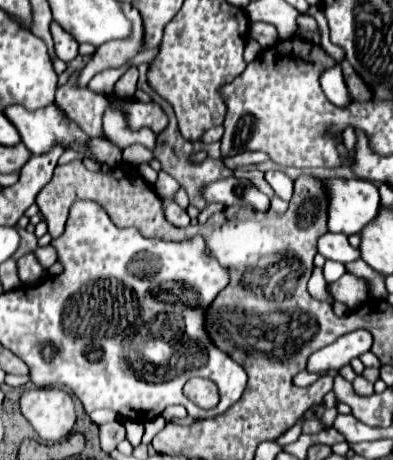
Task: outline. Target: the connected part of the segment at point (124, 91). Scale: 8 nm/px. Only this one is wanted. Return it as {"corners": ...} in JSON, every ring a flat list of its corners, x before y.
{"corners":[[129,68,115,84,115,94,121,98,133,98,137,84,137,68]]}

